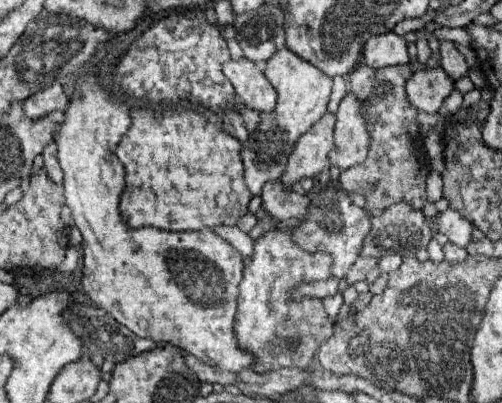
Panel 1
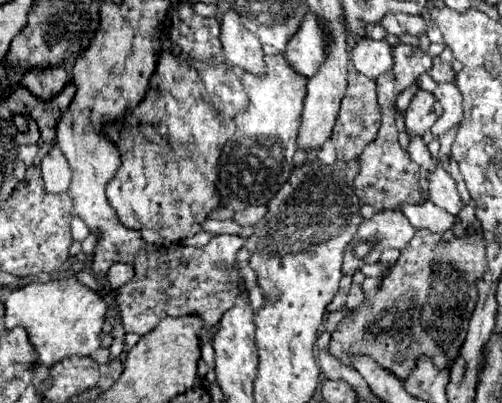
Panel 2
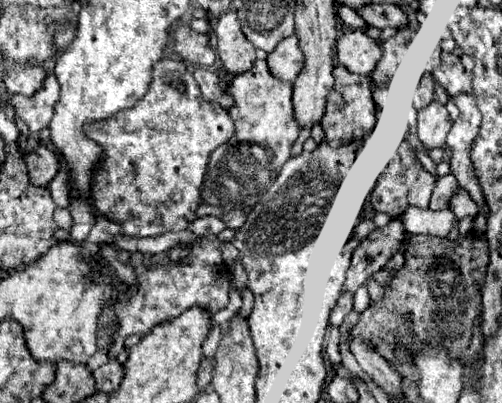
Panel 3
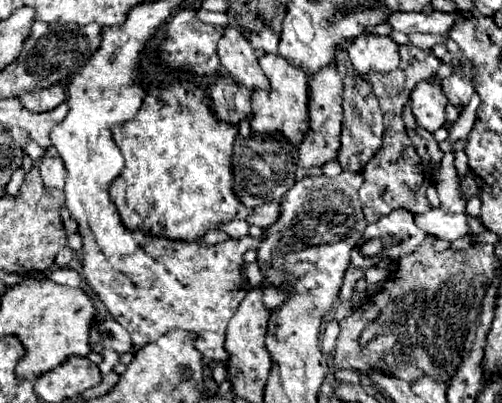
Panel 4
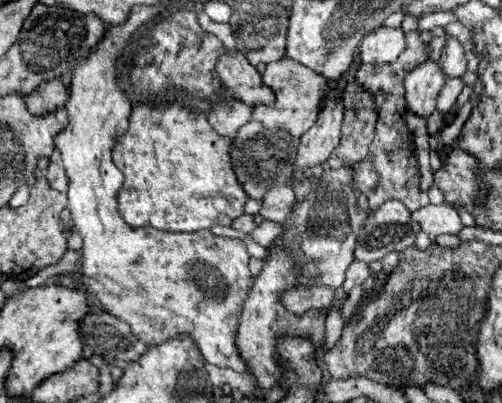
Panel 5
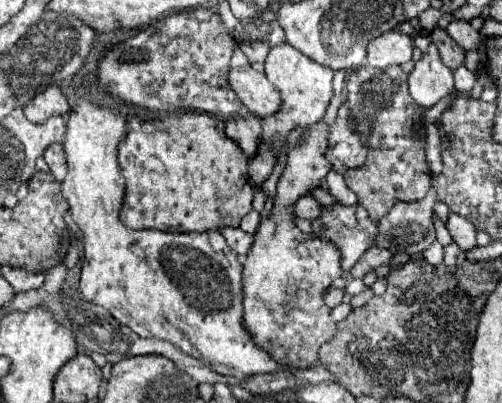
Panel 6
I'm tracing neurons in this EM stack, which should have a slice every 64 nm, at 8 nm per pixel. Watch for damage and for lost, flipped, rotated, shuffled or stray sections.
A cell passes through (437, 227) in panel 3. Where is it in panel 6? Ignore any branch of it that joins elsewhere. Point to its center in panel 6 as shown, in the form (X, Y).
(465, 235)

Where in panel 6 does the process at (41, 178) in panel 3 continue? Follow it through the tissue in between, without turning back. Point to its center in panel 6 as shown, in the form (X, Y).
(56, 158)

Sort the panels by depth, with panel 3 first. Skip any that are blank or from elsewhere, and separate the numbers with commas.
3, 2, 4, 5, 1, 6

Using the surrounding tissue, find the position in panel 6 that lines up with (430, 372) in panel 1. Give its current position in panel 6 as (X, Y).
(430, 372)

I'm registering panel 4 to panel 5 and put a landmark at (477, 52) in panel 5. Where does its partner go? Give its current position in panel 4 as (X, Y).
(481, 73)

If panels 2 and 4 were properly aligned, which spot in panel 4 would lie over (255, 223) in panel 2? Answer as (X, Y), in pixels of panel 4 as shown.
(259, 227)

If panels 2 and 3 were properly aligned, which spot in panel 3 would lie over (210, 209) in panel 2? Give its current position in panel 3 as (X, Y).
(205, 203)

